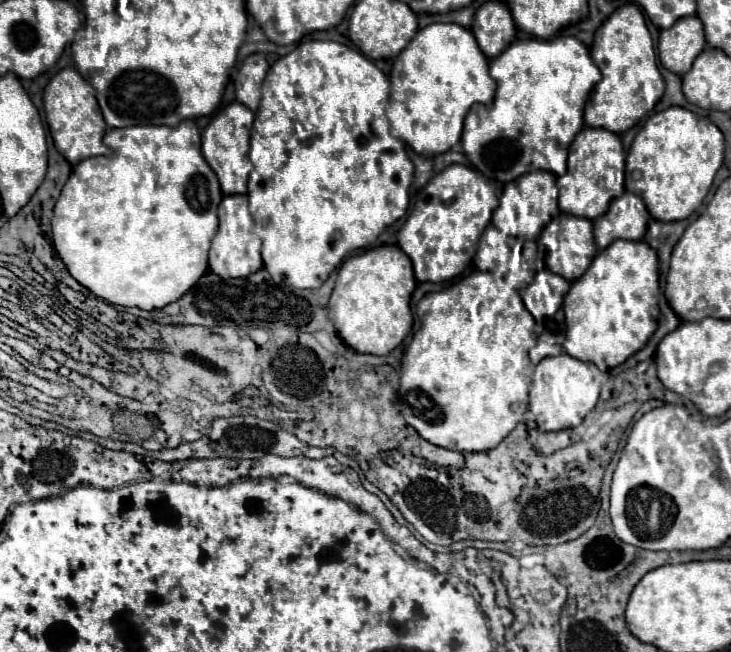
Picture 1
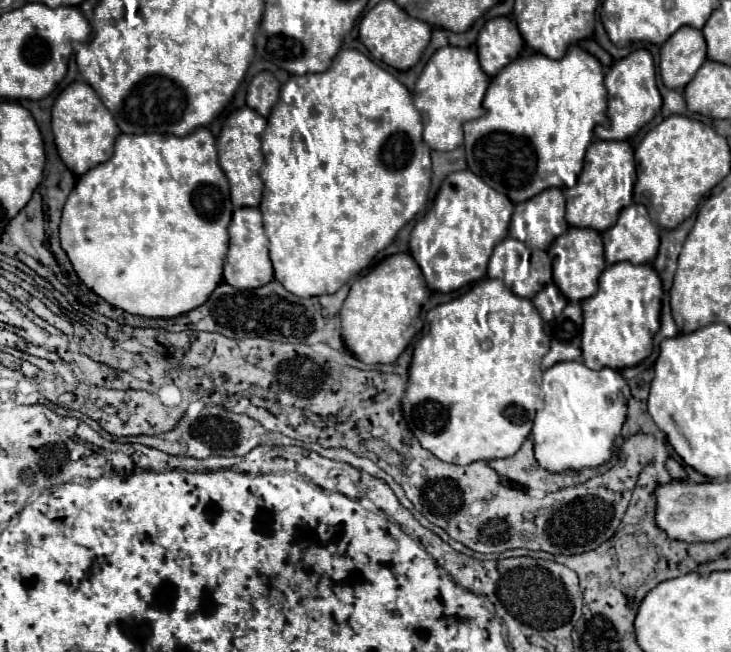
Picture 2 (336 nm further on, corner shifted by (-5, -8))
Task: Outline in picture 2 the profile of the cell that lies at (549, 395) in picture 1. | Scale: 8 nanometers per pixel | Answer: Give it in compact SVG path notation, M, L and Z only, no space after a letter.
M563 361L563 363L555 363L551 369L547 369L543 373L541 389L543 389L543 394L539 395L537 405L535 405L537 417L535 417L533 431L531 431L537 463L551 473L579 471L585 467L605 465L613 455L613 445L627 419L627 401L629 401L631 393L629 393L629 385L623 379L623 375L617 369L609 369L609 367L605 367L601 371L593 371L581 361Z

